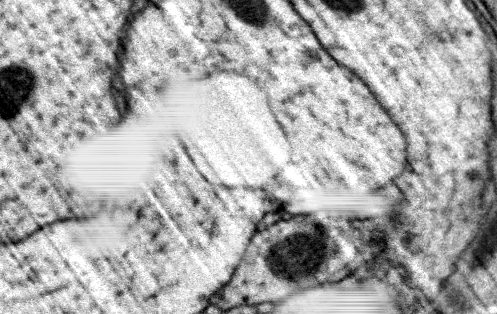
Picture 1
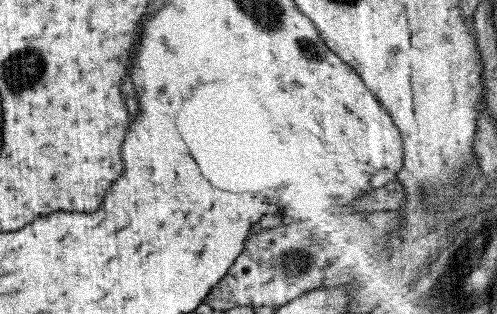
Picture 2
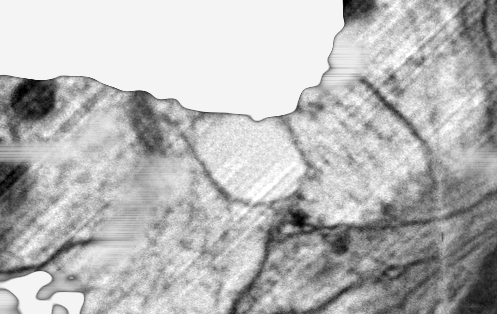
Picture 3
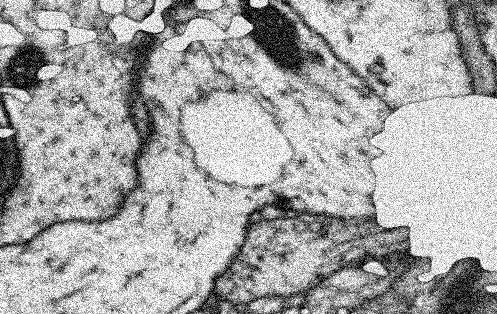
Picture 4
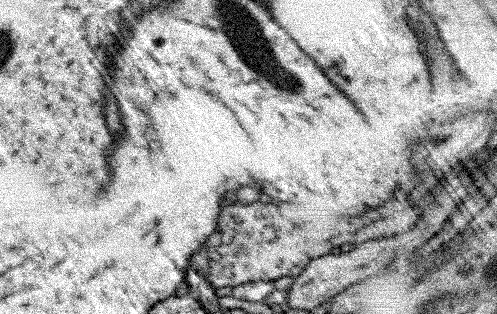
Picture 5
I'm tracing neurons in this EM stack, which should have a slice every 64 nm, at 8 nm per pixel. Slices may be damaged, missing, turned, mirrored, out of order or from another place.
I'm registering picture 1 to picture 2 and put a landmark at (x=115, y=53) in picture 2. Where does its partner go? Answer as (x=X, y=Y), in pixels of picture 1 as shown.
(x=108, y=58)

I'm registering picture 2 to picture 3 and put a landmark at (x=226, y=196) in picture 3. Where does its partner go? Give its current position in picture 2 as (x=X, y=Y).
(x=209, y=181)

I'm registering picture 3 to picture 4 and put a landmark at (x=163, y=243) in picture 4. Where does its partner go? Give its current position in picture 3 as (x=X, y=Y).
(x=181, y=262)

